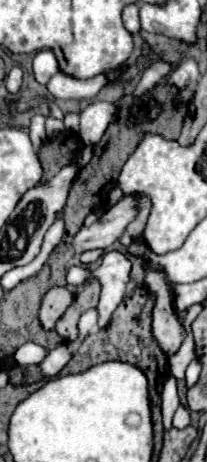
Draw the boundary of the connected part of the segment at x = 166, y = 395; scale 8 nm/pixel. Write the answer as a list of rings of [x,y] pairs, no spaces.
[[[170,376],[164,382],[164,390],[162,390],[162,418],[164,418],[164,428],[170,430],[172,428],[172,416],[178,408],[180,400],[178,400],[178,392],[176,392],[176,380]]]

